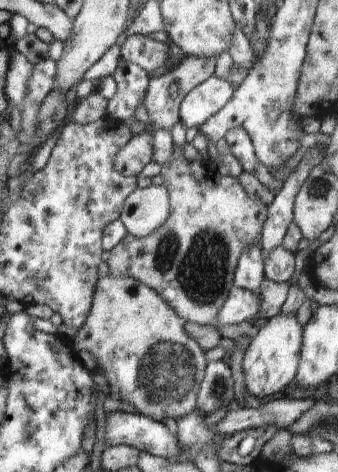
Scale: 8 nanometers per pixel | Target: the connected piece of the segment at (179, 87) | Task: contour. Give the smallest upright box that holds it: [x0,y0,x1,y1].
[143,56,218,131]

